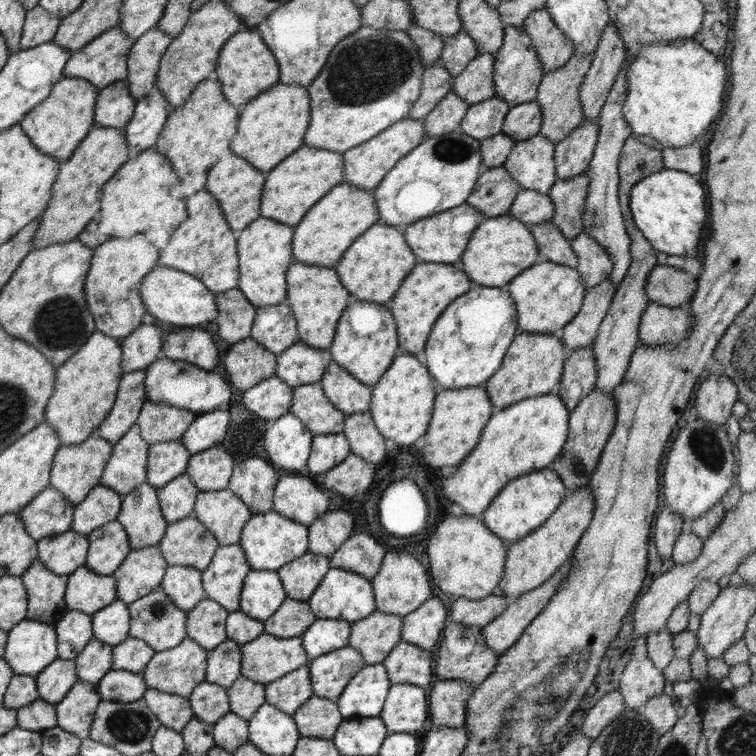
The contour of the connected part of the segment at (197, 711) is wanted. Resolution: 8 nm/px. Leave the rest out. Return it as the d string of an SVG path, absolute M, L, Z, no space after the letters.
M208 681L201 682L189 696L194 717L206 723L216 723L230 713L227 689Z

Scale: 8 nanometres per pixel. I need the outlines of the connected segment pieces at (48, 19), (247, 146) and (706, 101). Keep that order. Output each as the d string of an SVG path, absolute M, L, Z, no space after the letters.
M40 6L31 8L26 13L26 22L19 42L20 50L32 48L42 43L51 42L58 32L61 20Z
M276 82L240 110L242 114L239 114L237 131L230 141L230 152L258 170L272 170L302 146L309 125L311 102L308 88Z
M692 39L654 42L642 47L627 66L627 96L622 114L631 127L632 134L642 134L657 140L661 147L678 148L695 143L704 136L716 116L722 112L722 96L725 91L726 71L721 56L708 52Z

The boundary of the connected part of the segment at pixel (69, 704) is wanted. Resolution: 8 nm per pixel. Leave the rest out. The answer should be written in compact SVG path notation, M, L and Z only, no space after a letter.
M80 680L74 683L66 696L55 704L58 727L80 739L88 738L100 701L96 684Z

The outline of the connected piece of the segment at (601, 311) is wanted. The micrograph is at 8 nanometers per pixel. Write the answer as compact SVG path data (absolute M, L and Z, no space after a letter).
M609 278L586 290L580 310L562 328L562 336L559 338L568 353L591 346L603 318L607 315L615 290L616 286Z

